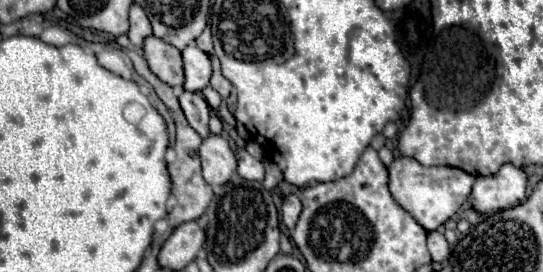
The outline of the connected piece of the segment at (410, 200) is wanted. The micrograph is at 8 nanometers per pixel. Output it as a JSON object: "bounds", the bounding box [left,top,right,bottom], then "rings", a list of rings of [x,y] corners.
{"bounds":[388,158,474,232],"rings":[[[396,158],[388,166],[388,188],[394,200],[428,232],[438,230],[470,196],[474,176],[448,166],[422,166],[414,158]]]}

